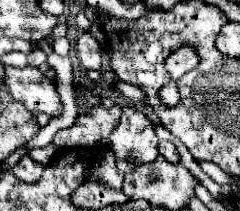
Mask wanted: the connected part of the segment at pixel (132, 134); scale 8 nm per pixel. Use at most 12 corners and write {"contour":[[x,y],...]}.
{"contour":[[124,108],[110,134],[112,152],[156,160],[154,120]]}

